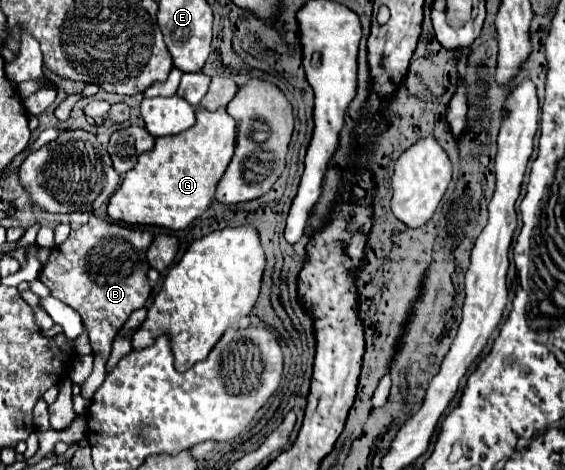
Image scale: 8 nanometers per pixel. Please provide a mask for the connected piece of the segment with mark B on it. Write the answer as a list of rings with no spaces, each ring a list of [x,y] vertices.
[[[90,217],[86,225],[82,225],[78,231],[72,231],[62,245],[52,249],[50,261],[38,275],[38,279],[50,289],[52,297],[78,311],[88,327],[94,351],[94,371],[82,385],[84,399],[90,399],[100,387],[100,381],[106,377],[106,363],[110,359],[114,337],[124,327],[130,313],[138,307],[144,307],[152,293],[148,283],[150,265],[146,259],[152,239],[154,237],[148,231],[110,223],[100,217]]]

